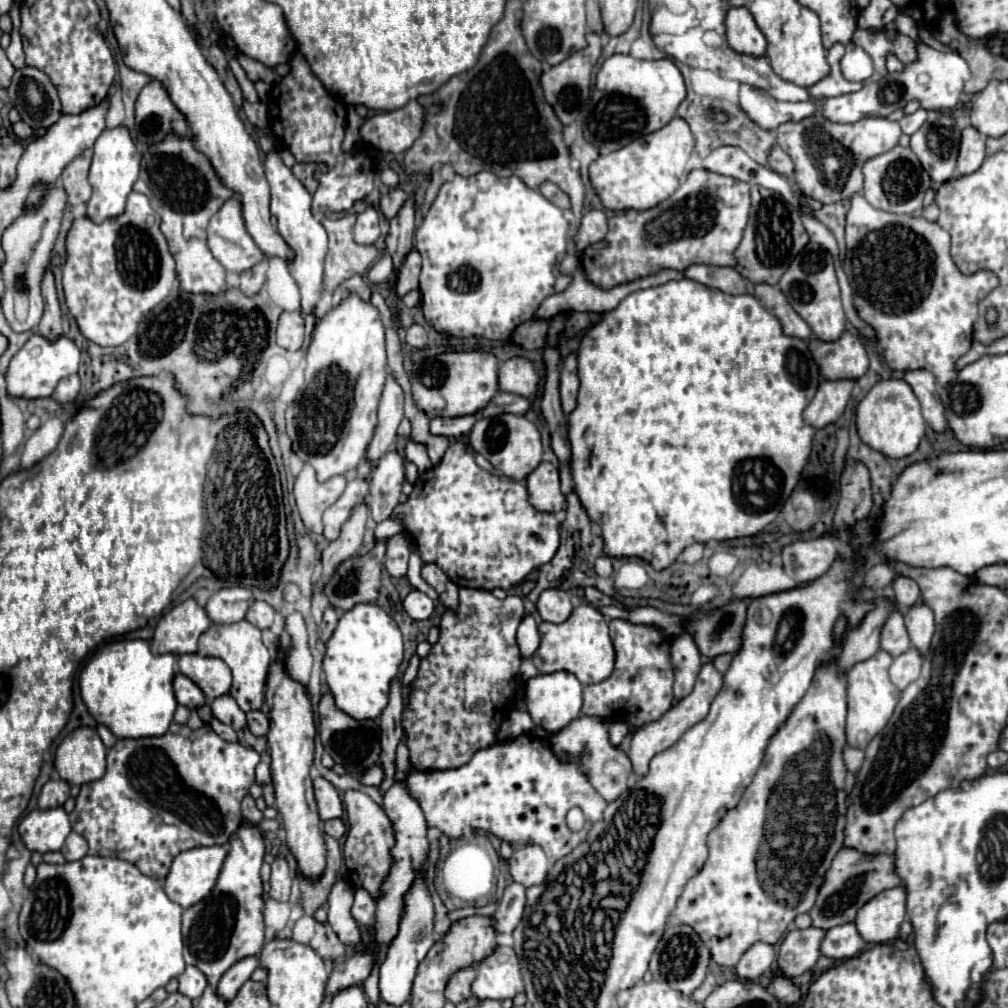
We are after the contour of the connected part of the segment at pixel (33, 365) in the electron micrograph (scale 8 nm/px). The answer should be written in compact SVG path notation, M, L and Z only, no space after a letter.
M39 334L29 338L29 342L11 358L5 372L5 390L13 398L49 398L61 378L77 372L81 352L69 338L59 338L57 342L47 342Z

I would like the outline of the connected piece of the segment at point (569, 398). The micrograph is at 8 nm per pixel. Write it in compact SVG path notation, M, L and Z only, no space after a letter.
M569 354L563 360L561 368L561 380L559 380L559 394L561 394L561 408L567 414L571 414L577 406L577 390L579 390L579 378L577 378L577 356Z

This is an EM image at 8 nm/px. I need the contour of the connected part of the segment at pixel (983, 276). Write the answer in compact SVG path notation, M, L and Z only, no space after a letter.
M861 194L851 198L845 238L847 254L843 266L853 288L853 304L859 316L875 328L877 350L885 362L899 372L925 368L935 376L937 384L949 384L957 376L957 360L971 348L973 324L979 314L979 300L999 286L995 272L979 270L969 276L963 274L949 254L949 232L945 232L937 222L929 222L919 214L903 216L877 210Z

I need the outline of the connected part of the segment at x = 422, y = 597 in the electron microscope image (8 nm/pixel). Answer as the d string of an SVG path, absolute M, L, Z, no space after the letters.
M411 590L411 592L407 594L407 598L403 600L403 606L405 606L407 614L409 614L411 618L415 618L415 620L425 620L425 618L429 618L429 616L433 614L433 608L435 608L433 600L431 600L427 594L419 592L419 590Z

